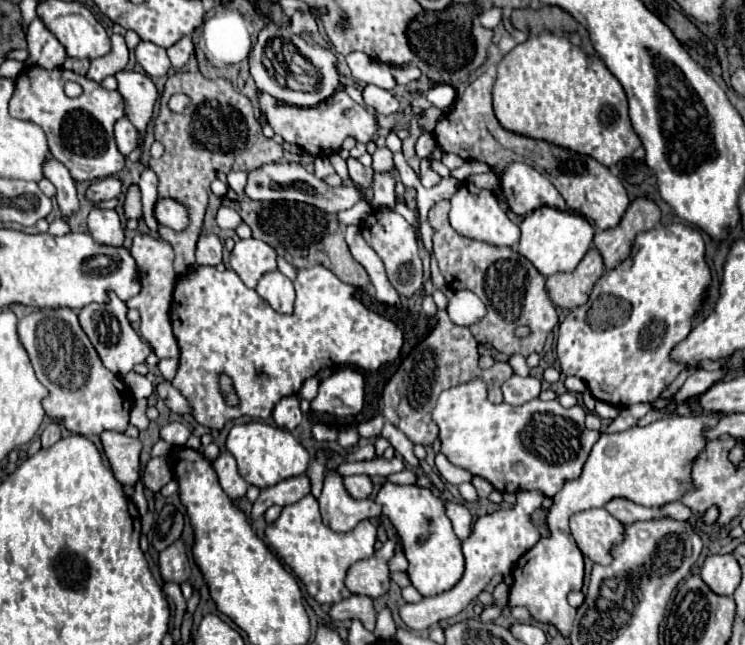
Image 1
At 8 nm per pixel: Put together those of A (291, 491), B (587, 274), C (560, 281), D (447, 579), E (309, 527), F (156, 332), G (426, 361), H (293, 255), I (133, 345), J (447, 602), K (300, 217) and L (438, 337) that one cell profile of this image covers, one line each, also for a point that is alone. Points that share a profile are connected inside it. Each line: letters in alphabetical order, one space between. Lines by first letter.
A
B C
D
E
F
G L
H K
I
J

